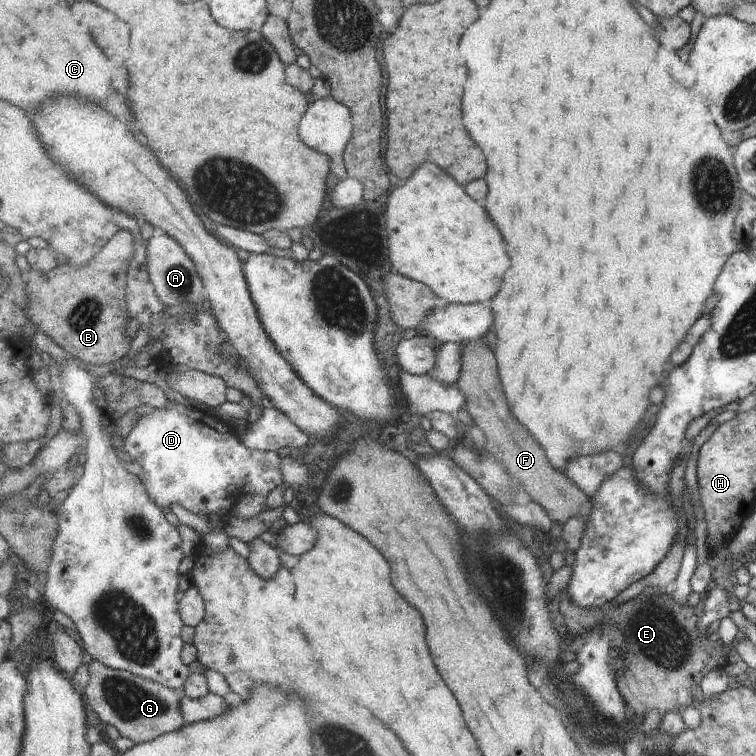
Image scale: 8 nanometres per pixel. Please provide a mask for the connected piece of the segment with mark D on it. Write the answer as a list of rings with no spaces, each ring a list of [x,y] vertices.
[[[169,400],[165,408],[153,407],[147,414],[139,416],[136,425],[127,435],[125,451],[132,461],[141,466],[145,475],[143,486],[156,505],[161,508],[171,508],[173,504],[179,504],[203,519],[213,514],[222,514],[223,520],[255,518],[267,508],[269,504],[267,498],[273,492],[273,488],[283,484],[282,458],[279,454],[275,451],[253,452],[237,438],[235,428],[223,422],[215,414],[173,400]]]

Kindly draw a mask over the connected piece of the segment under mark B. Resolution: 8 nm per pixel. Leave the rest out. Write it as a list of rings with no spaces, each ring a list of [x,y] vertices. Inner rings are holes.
[[[123,230],[91,263],[81,268],[60,264],[49,272],[30,269],[27,279],[31,292],[31,322],[83,363],[101,366],[125,358],[133,339],[127,334],[132,323],[127,310],[127,279],[129,262],[135,256],[135,250],[133,233]]]

